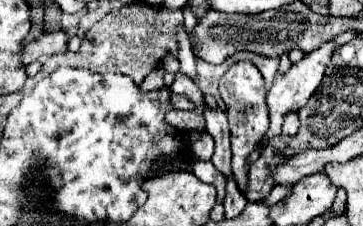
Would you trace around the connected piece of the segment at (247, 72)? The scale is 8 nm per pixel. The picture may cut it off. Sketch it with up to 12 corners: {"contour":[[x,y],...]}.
{"contour":[[235,62],[219,84],[227,106],[233,178],[249,184],[249,154],[269,130],[265,82]]}

